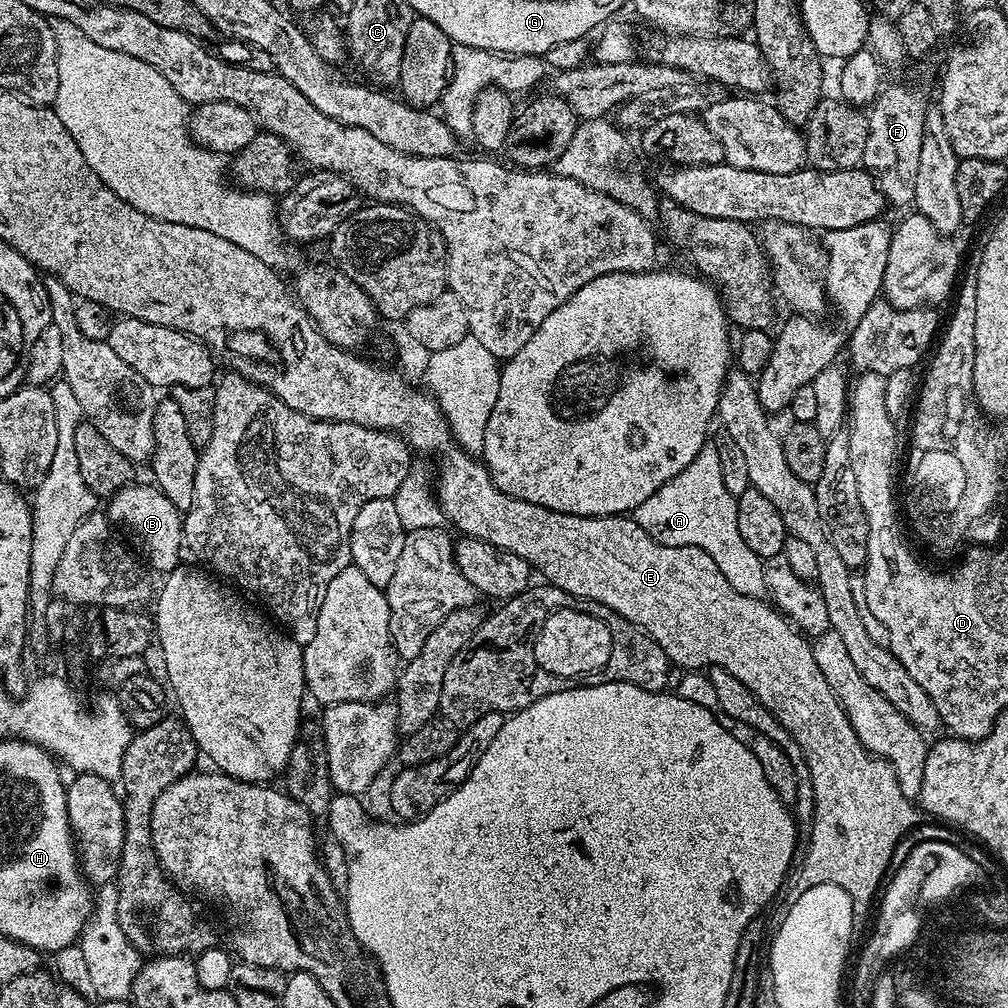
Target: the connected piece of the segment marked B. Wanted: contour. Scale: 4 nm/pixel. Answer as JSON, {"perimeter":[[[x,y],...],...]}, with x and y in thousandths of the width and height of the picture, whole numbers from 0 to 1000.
{"perimeter":[[[128,478],[110,492],[106,497],[105,511],[120,529],[125,528],[124,533],[132,543],[137,542],[142,550],[140,553],[149,563],[151,562],[158,569],[166,569],[178,563],[180,557],[179,544],[181,548],[183,542],[181,510],[158,484],[150,479],[135,479]]]}

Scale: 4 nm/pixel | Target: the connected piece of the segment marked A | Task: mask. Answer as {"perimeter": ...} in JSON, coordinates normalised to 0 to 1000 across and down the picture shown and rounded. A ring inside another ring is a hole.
{"perimeter":[[[700,442],[681,462],[681,466],[665,474],[637,502],[633,502],[629,515],[645,534],[657,538],[661,542],[692,542],[692,546],[700,546],[712,565],[732,585],[732,589],[741,591],[763,590],[762,578],[758,572],[758,556],[744,542],[740,542],[736,529],[732,526],[732,502],[730,493],[726,492],[716,476],[716,461],[713,457],[713,443]]]}

